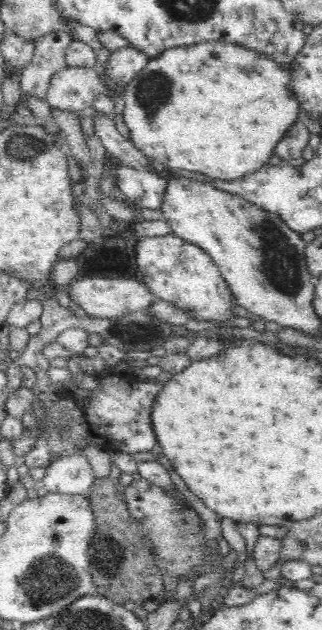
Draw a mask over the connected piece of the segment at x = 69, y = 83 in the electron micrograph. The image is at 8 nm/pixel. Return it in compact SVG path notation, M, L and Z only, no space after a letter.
M67 67L52 76L47 89L47 102L52 109L78 114L92 107L98 95L108 97L116 114L123 113L126 101L106 91L94 68Z

